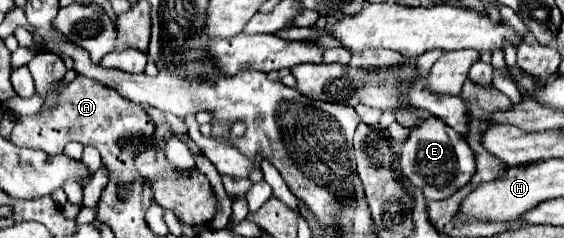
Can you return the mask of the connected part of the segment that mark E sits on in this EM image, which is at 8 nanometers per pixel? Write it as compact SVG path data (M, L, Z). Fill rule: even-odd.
M430 116L410 128L410 136L400 146L400 168L406 178L422 190L426 200L446 200L472 182L476 174L476 154L462 134Z

